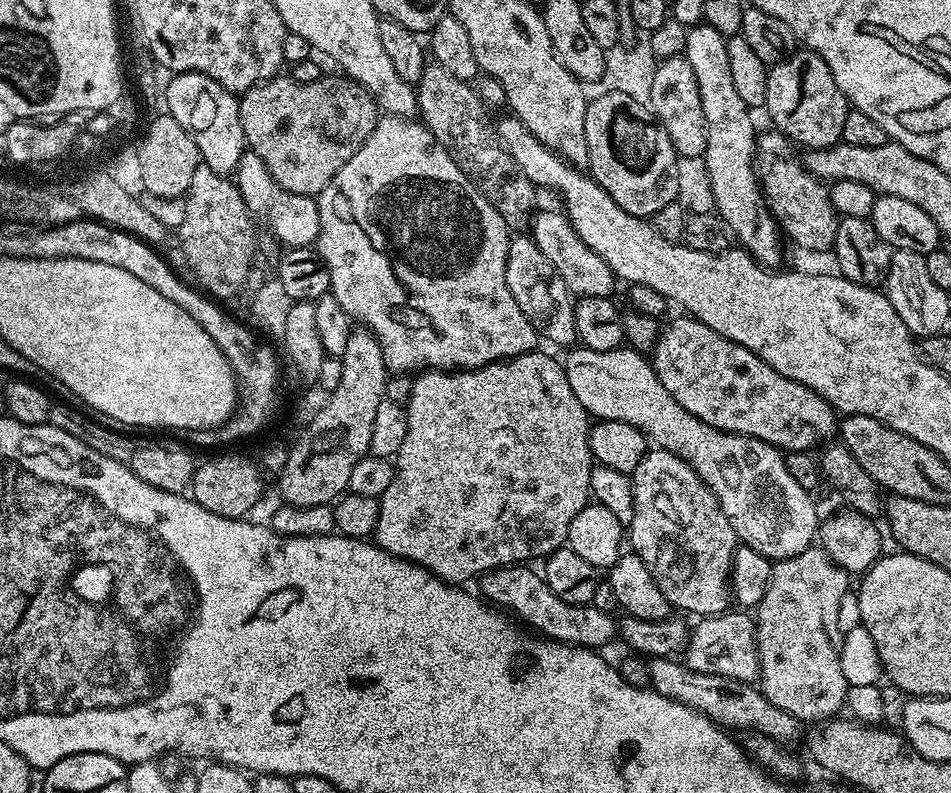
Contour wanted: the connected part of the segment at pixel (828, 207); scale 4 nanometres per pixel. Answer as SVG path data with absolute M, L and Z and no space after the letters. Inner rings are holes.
M763 131L757 137L755 165L765 200L785 235L808 252L829 253L836 244L840 216L829 196L829 187L810 174L792 141L782 132Z

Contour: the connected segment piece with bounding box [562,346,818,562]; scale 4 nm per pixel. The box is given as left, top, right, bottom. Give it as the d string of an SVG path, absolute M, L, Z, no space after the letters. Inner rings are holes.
M576 346L569 352L572 353L562 360L564 373L570 382L570 390L574 390L574 398L582 402L589 417L597 421L626 422L644 433L655 447L665 448L667 452L674 452L683 458L718 498L720 509L731 518L732 524L736 527L737 537L747 547L758 550L758 554L775 562L806 551L817 539L818 519L816 520L816 508L812 505L813 493L807 492L802 486L798 486L798 482L794 482L790 470L786 470L784 465L785 453L781 449L758 438L723 432L694 418L690 410L682 410L682 406L678 406L678 402L670 398L670 390L666 390L666 386L658 382L658 374L652 369L652 361L643 352L636 352L627 346L609 352Z

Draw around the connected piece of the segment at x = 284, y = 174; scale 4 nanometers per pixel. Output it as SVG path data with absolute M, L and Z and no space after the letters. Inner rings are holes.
M277 74L262 84L255 84L250 91L243 93L239 97L240 117L242 118L245 145L265 163L266 170L273 176L274 182L278 186L285 188L286 191L292 191L294 194L308 195L310 197L319 196L320 191L334 178L334 174L338 174L338 170L342 170L342 166L346 166L346 162L350 162L350 158L354 158L354 154L360 149L362 142L366 142L366 138L370 138L370 134L374 130L378 119L378 107L375 98L358 81L349 79L344 74L337 75L328 76L328 74L324 74L314 82L300 84L297 80L293 80L287 75Z

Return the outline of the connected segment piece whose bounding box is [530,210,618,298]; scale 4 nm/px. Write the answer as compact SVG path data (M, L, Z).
M537 211L530 222L530 235L542 254L545 254L546 258L553 263L573 297L611 297L613 295L612 290L618 282L616 277L605 260L600 255L594 254L578 238L577 232L563 211Z

